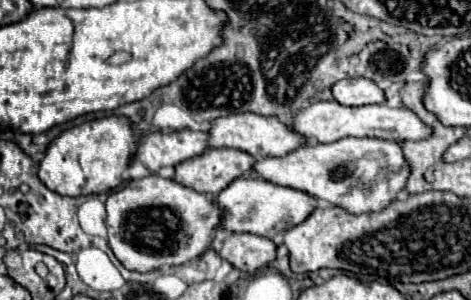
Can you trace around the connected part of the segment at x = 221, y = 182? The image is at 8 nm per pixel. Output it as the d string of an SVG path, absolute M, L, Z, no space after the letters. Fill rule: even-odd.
M210 148L206 154L190 158L182 164L176 166L176 182L200 192L200 194L208 194L208 196L218 196L218 192L222 192L232 180L240 178L240 176L254 176L254 158L242 150L234 150L234 148Z

